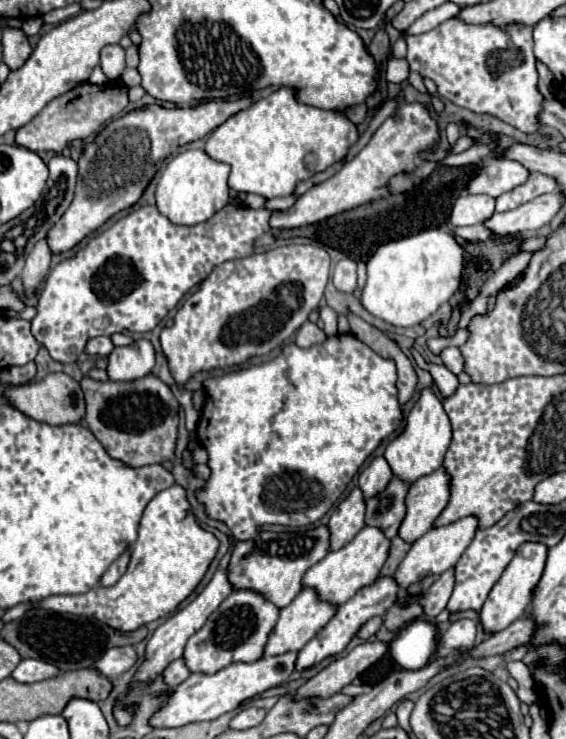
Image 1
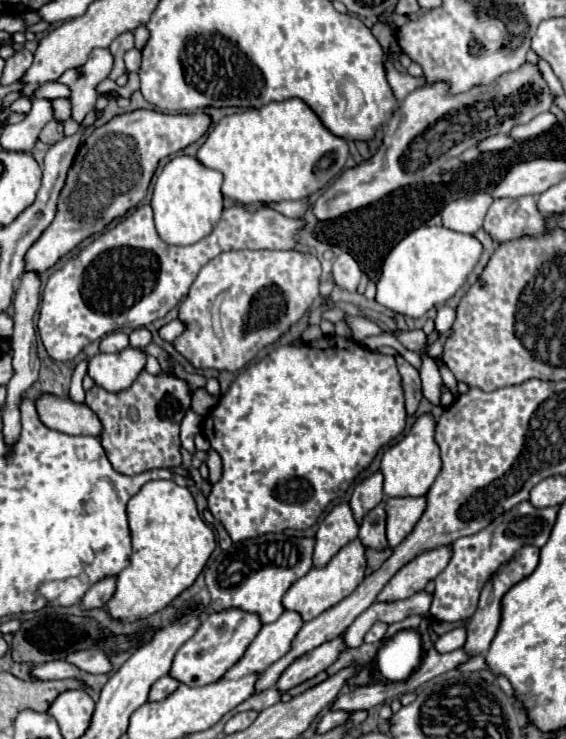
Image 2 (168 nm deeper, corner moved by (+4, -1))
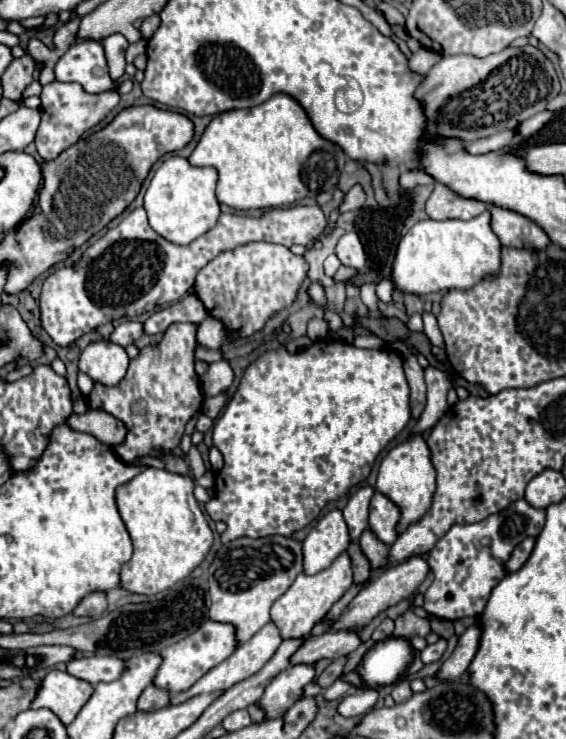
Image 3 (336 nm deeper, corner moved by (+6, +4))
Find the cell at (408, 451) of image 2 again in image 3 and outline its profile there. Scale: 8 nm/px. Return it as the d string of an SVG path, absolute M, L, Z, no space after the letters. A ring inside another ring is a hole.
M416 433L416 435L410 435L406 441L398 443L394 449L390 449L380 463L376 491L384 493L388 499L392 499L400 507L400 513L402 513L400 523L398 523L400 533L410 523L418 521L430 507L434 489L436 489L436 469L430 457L432 453L430 453L430 447L426 445L426 439L420 433Z

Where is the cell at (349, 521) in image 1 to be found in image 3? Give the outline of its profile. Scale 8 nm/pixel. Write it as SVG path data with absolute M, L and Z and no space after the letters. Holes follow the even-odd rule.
M340 509L328 511L306 535L304 547L304 573L314 575L332 565L332 561L350 545L348 525Z

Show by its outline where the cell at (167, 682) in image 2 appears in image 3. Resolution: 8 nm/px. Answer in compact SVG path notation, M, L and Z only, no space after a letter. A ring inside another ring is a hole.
M148 685L138 699L138 709L140 711L152 711L152 709L160 709L168 703L170 703L170 693L166 689L156 687L156 685Z

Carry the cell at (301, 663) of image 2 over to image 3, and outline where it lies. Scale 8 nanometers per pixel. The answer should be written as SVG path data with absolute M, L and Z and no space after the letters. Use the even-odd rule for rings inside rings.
M290 665L278 673L266 687L258 705L264 707L266 717L280 717L302 695L302 687L316 675L314 665Z

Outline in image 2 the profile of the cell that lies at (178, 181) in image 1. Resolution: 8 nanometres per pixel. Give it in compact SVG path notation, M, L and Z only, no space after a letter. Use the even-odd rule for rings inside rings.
M192 156L172 158L160 172L154 192L152 210L158 236L166 244L188 246L206 238L218 224L222 214L222 174L218 170L206 168Z

